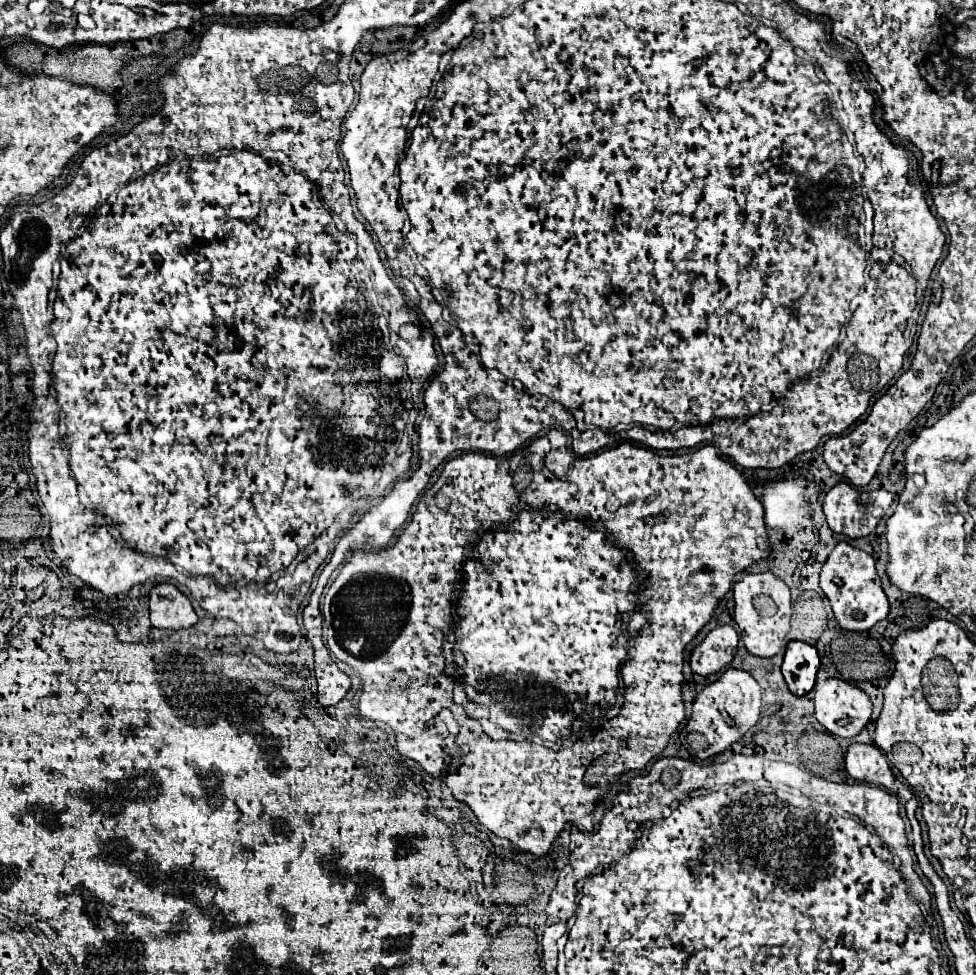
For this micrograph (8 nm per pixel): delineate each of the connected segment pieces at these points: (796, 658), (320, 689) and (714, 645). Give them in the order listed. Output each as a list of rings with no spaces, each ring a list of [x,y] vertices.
[[[791,641],[787,645],[781,669],[789,691],[799,697],[807,695],[815,685],[815,675],[819,669],[817,649],[801,641]]]
[[[315,647],[315,677],[317,699],[323,707],[337,705],[351,687],[351,679],[337,669],[337,663],[329,657],[325,647]]]
[[[731,625],[715,627],[705,637],[705,641],[699,647],[695,647],[695,651],[691,653],[693,673],[709,677],[723,671],[735,657],[737,641],[739,637]]]

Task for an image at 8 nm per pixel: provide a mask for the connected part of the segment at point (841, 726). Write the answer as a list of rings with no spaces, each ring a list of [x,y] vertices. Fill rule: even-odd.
[[[827,679],[825,685],[815,691],[815,717],[831,735],[851,739],[867,725],[871,717],[871,701],[861,689],[851,683],[843,679]]]

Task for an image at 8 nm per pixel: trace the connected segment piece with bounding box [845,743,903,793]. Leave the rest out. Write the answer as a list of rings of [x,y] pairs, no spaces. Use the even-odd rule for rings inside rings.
[[[851,743],[845,753],[845,769],[849,777],[871,785],[881,785],[891,793],[897,793],[903,787],[903,783],[893,775],[887,757],[875,745]]]

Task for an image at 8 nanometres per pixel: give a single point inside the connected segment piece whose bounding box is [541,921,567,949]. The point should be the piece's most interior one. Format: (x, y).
(552, 932)

